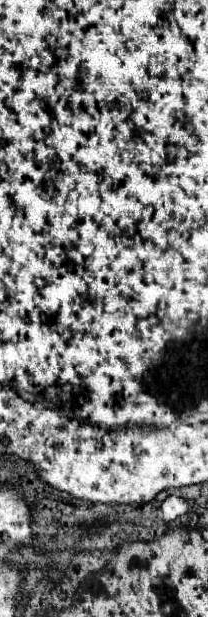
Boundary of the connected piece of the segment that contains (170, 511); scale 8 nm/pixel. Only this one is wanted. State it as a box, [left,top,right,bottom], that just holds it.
[161,495,189,523]

